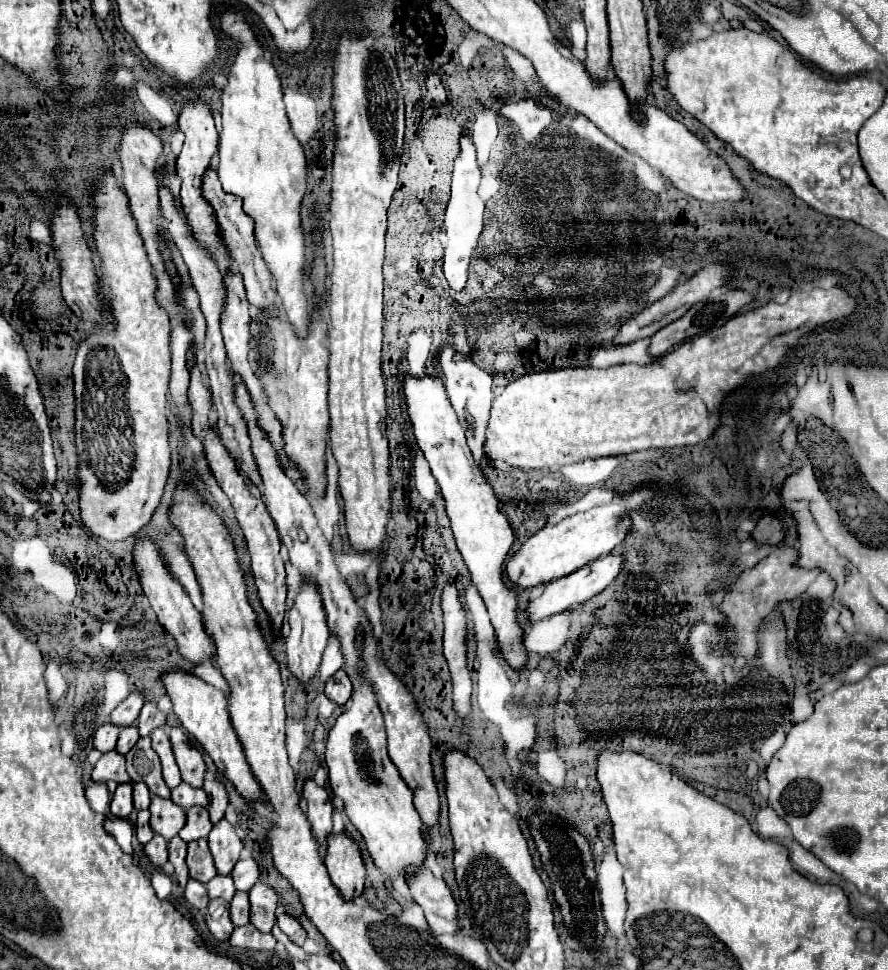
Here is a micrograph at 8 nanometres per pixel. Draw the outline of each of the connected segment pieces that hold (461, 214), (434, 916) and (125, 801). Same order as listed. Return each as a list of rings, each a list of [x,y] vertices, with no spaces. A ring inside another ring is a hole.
[[[465,134],[461,138],[461,154],[455,160],[455,168],[453,168],[453,184],[451,184],[451,200],[445,212],[445,236],[447,236],[447,244],[445,244],[445,256],[443,256],[443,274],[445,280],[449,284],[451,290],[459,292],[463,290],[465,282],[467,282],[467,274],[469,274],[469,256],[471,250],[477,244],[477,238],[481,234],[483,228],[483,210],[485,204],[481,202],[481,196],[477,192],[479,188],[479,180],[481,180],[481,170],[477,166],[475,160],[475,146],[471,142],[471,138]]]
[[[421,868],[421,876],[409,880],[409,888],[415,902],[423,908],[433,934],[459,934],[457,902],[445,880],[441,882],[431,874],[431,870]]]
[[[119,784],[113,800],[111,800],[111,814],[117,818],[129,818],[133,812],[133,798],[131,798],[131,784]]]

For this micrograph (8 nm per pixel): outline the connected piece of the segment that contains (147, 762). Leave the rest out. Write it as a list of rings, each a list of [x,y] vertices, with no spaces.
[[[139,738],[139,742],[125,754],[127,758],[127,774],[133,782],[147,784],[149,792],[155,796],[169,798],[171,792],[161,776],[159,756],[151,748],[151,738]]]

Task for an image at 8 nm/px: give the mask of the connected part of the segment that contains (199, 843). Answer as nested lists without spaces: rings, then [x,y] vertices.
[[[207,838],[195,840],[187,848],[187,866],[189,866],[189,876],[207,884],[213,876],[217,876],[213,856],[207,846]]]

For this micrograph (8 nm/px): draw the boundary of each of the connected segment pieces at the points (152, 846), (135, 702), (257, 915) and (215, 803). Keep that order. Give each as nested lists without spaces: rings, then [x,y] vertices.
[[[155,834],[153,840],[143,846],[143,852],[155,868],[161,868],[167,862],[167,840]]]
[[[131,692],[129,698],[125,698],[109,716],[109,722],[115,726],[131,726],[139,718],[139,712],[143,708],[143,694]]]
[[[257,882],[249,890],[251,904],[251,924],[259,932],[271,932],[275,924],[275,908],[277,908],[277,892],[261,882]]]
[[[213,780],[213,782],[205,782],[203,784],[203,790],[207,792],[207,796],[209,796],[209,806],[207,806],[207,810],[209,810],[209,820],[213,822],[213,824],[217,824],[221,818],[223,818],[223,814],[225,814],[225,808],[227,808],[227,790],[225,790],[225,786],[221,784],[221,782],[217,782],[217,780]]]

